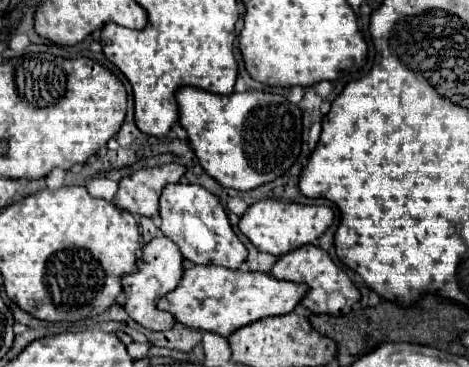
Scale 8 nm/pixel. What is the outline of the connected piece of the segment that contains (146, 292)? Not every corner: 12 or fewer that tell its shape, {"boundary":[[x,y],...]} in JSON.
{"boundary":[[159,236],[121,278],[123,308],[139,326],[175,324],[155,306],[177,288],[183,256]]}

